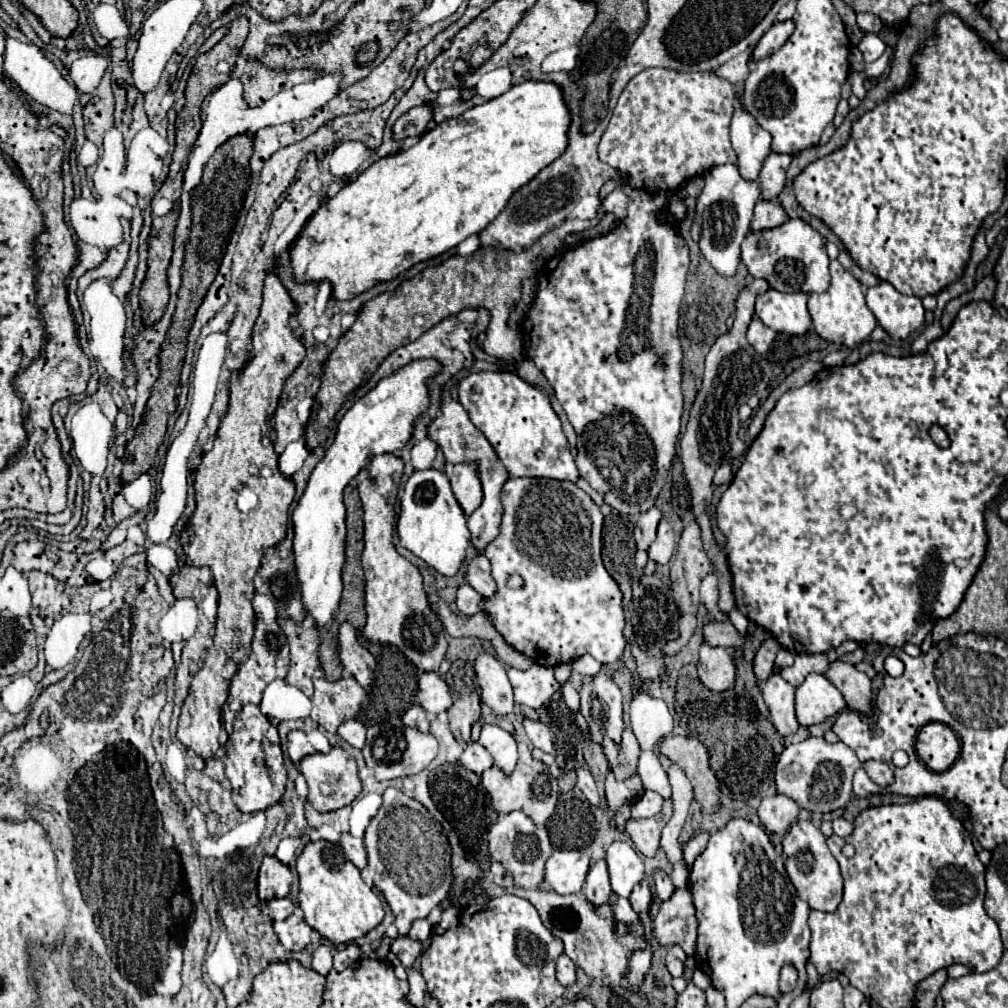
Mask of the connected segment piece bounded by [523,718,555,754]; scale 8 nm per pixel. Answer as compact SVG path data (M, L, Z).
M523 718L523 726L525 726L525 732L531 738L535 748L541 748L543 752L555 754L555 750L553 750L553 736L551 736L551 730L545 724L541 724L539 720Z

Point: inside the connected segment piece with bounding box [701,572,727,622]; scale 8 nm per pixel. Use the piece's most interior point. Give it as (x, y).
(709, 587)

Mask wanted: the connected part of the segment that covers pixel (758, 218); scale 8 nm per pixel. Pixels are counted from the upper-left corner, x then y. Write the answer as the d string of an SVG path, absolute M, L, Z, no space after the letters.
M761 200L755 206L755 216L753 216L753 222L751 222L751 230L761 232L761 230L777 228L785 222L785 218L787 218L787 214L777 200Z

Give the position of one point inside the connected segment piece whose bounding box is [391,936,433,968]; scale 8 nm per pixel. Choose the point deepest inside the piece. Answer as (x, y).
(406, 949)

